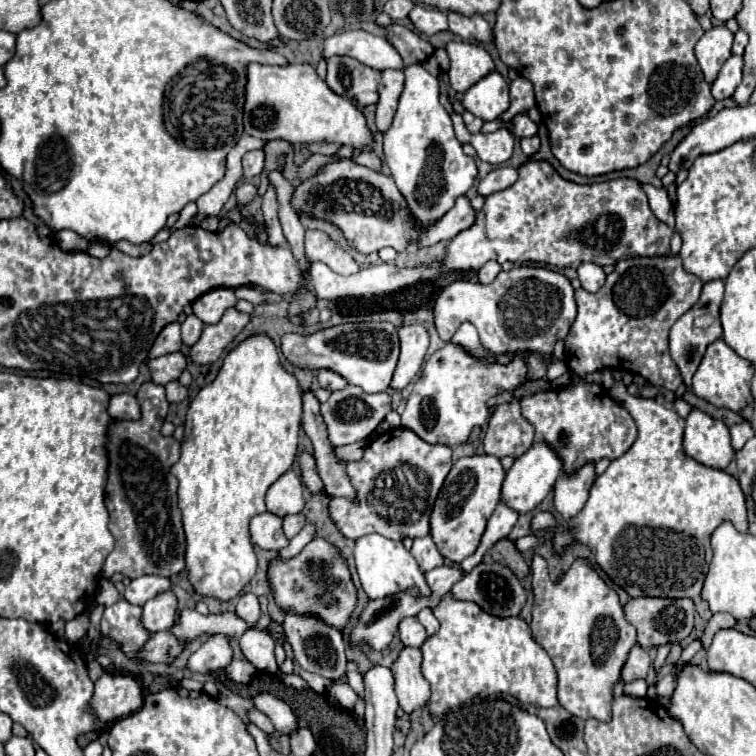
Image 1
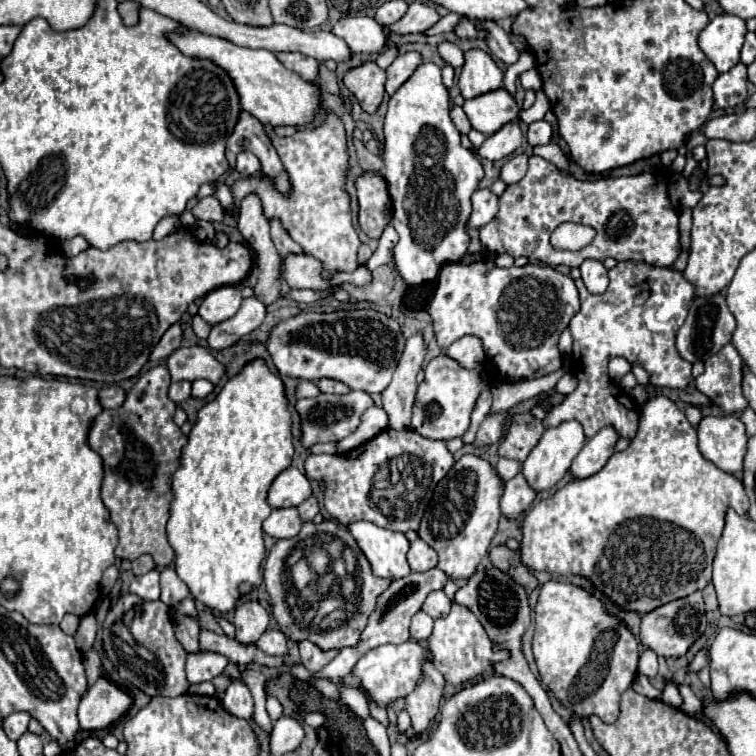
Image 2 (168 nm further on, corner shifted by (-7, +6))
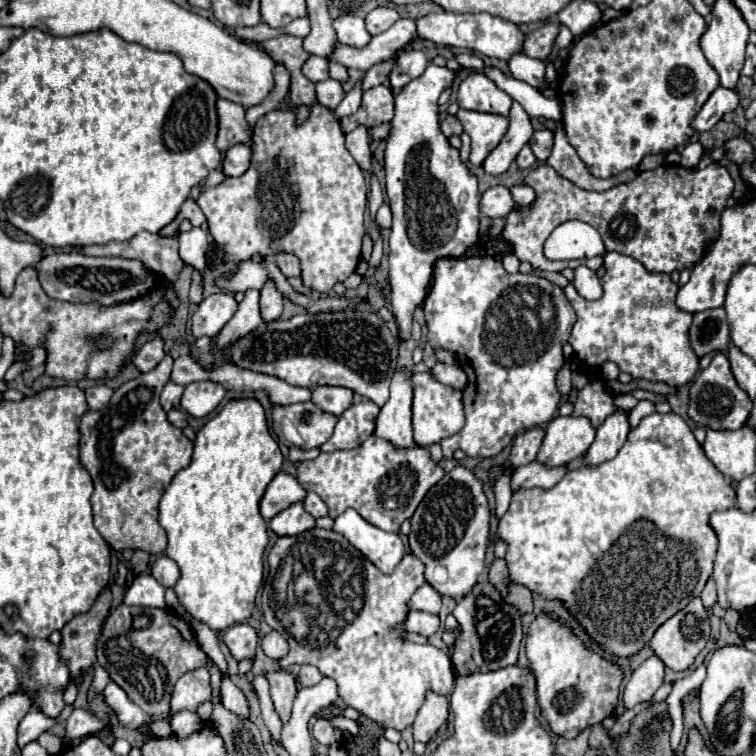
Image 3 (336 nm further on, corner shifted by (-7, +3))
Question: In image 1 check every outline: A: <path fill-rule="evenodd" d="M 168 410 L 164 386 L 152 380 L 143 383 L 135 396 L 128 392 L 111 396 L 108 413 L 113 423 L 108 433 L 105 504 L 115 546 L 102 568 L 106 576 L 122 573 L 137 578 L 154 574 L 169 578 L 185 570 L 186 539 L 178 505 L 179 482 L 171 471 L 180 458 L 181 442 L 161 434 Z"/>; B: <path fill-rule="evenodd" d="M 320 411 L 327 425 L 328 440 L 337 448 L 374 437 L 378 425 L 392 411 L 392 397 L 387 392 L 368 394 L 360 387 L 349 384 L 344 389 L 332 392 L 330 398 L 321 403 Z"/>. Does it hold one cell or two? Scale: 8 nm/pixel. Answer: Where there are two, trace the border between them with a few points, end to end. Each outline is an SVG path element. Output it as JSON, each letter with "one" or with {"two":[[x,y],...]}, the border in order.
{"A":{"two":[[135,396],[141,410],[141,417],[137,420],[113,420]]},"B":"one"}

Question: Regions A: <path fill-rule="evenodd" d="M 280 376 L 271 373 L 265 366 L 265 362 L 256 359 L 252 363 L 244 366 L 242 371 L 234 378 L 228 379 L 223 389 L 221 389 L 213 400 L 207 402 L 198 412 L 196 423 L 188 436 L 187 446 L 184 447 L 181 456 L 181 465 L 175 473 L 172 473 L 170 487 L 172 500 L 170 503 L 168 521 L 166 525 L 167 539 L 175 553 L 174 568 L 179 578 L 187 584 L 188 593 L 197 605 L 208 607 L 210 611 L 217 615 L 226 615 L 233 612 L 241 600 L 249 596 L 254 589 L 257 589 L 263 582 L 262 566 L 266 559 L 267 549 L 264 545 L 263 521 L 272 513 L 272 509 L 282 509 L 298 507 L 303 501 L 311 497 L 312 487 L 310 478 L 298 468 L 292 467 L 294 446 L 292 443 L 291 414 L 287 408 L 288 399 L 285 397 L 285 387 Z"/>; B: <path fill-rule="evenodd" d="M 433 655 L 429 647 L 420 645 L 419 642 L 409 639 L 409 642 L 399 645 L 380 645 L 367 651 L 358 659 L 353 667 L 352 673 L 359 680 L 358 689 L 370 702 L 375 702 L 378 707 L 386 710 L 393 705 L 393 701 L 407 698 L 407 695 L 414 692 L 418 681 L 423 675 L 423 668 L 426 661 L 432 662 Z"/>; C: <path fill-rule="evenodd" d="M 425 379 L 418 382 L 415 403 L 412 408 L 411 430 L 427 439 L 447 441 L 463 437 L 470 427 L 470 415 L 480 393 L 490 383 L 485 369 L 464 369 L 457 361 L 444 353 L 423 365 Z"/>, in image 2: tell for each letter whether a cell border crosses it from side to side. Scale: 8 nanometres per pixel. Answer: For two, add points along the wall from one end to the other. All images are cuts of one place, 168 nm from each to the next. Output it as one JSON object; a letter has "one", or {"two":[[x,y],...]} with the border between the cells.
{"A":{"two":[[290,466],[287,466],[270,483],[266,502],[272,508]]},"B":"one","C":"one"}

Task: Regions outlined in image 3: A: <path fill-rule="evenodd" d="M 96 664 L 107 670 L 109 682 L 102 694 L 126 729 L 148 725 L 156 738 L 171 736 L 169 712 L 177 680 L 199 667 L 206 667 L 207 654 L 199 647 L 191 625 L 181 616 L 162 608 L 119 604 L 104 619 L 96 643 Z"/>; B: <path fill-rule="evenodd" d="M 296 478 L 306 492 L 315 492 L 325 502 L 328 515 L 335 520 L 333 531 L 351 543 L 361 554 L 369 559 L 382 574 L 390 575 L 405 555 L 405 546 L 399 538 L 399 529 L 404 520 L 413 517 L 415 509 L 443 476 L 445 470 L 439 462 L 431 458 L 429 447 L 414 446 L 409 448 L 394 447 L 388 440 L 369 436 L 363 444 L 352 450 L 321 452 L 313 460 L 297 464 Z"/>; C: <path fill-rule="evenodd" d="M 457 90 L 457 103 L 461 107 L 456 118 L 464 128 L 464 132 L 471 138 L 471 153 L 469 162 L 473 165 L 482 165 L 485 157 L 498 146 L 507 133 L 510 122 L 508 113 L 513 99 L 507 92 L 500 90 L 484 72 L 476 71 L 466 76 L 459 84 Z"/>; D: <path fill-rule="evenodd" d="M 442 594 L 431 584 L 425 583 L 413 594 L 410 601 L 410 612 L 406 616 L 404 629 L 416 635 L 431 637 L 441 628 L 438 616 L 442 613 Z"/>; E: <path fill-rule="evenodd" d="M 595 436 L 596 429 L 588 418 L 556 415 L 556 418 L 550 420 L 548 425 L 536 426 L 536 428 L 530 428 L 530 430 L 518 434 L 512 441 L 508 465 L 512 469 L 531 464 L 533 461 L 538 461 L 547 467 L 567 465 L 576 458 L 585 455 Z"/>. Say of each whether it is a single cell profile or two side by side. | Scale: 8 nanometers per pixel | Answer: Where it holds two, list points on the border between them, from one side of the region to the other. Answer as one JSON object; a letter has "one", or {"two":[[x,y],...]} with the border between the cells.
{"A":{"two":[[111,681],[114,681],[149,716],[148,725]]},"B":{"two":[[334,519],[345,509],[352,507],[370,523],[385,531],[397,533]]},"C":{"two":[[461,108],[484,111],[507,115]]},"D":{"two":[[410,609],[414,608],[437,615]]},"E":{"two":[[545,426],[543,429],[544,436],[535,456],[536,460]]}}

